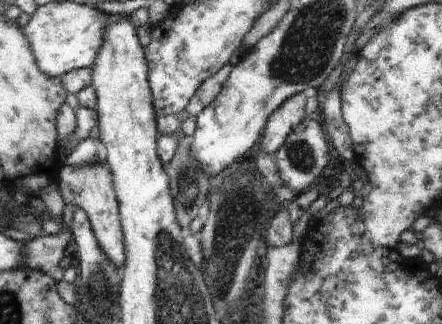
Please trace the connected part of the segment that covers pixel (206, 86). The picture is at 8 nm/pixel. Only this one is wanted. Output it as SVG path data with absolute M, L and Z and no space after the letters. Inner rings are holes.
M225 63L213 76L205 79L199 85L199 88L189 99L185 108L189 114L193 114L193 116L201 114L201 112L203 112L203 110L217 98L225 81L229 78L233 67L234 66L231 63Z

